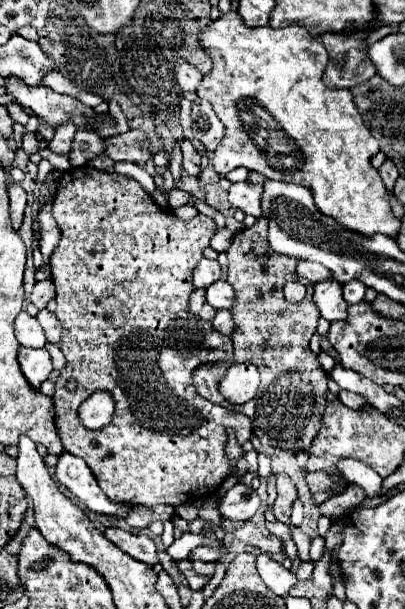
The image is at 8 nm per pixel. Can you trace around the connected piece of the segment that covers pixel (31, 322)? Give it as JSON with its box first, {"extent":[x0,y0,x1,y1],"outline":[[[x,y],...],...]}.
{"extent":[16,310,46,348],"outline":[[[22,310],[16,316],[16,338],[22,346],[28,346],[28,348],[46,344],[46,336],[42,332],[40,322],[34,316],[30,316],[26,310]]]}

